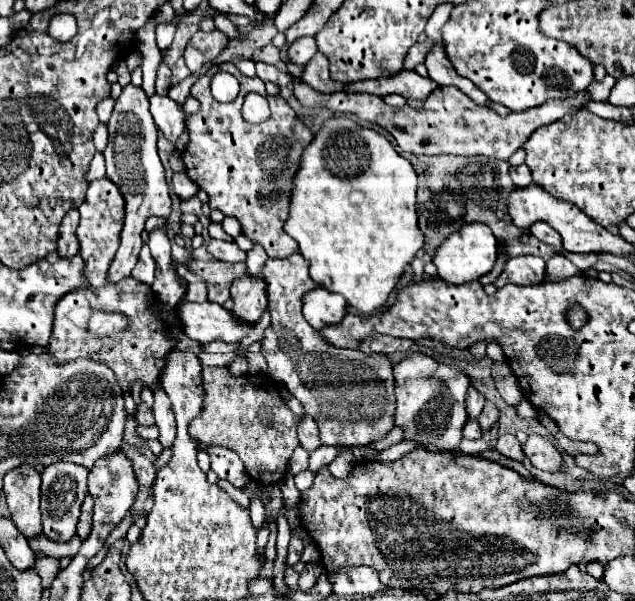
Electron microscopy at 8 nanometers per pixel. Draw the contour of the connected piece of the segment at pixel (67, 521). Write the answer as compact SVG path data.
M53 463L41 473L41 515L45 537L65 543L75 535L79 509L87 495L87 473L85 467L75 463Z

